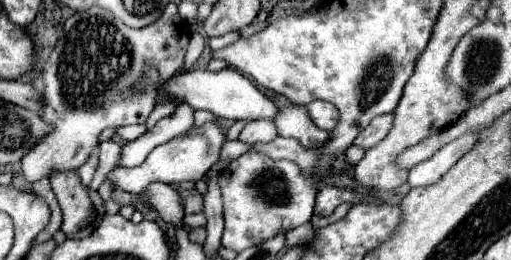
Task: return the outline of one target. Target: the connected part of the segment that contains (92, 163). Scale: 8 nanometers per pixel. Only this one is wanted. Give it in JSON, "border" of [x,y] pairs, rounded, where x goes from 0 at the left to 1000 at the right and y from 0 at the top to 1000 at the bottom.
{"border":[[[184,585],[184,592],[172,608],[172,623],[153,646],[153,677],[157,677],[157,692],[160,692],[164,715],[176,708],[180,677],[184,677],[184,662],[188,662],[188,631],[192,631],[192,608],[188,608],[188,585]]]}

